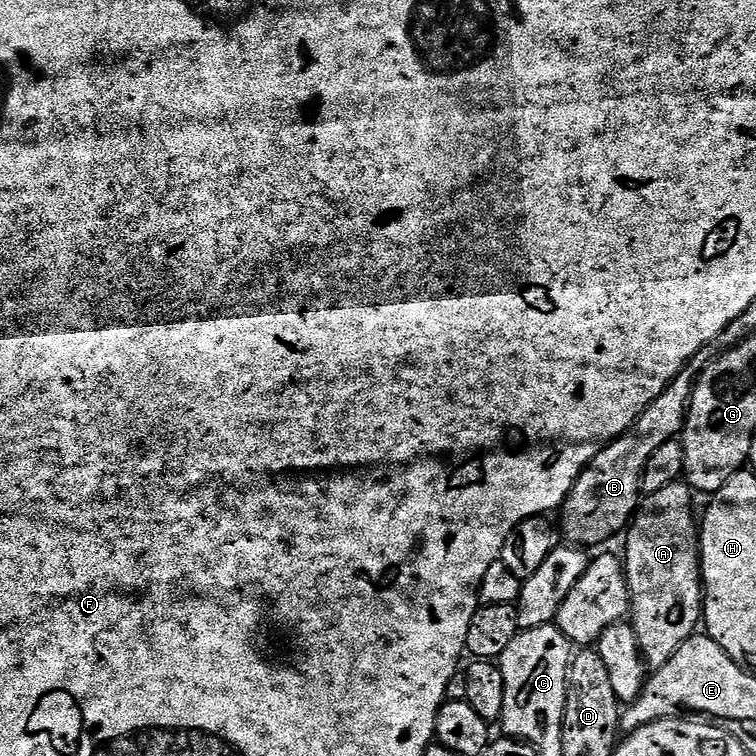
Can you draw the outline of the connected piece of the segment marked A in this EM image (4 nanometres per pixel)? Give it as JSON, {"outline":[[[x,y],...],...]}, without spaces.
{"outline":[[[677,482],[658,490],[658,494],[644,496],[642,503],[627,529],[622,551],[624,575],[628,578],[630,593],[630,623],[640,655],[649,669],[657,670],[666,666],[676,651],[697,635],[704,615],[704,585],[700,570],[700,537],[698,516],[692,513],[693,489],[687,483]]]}

